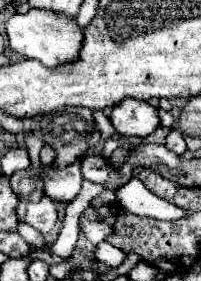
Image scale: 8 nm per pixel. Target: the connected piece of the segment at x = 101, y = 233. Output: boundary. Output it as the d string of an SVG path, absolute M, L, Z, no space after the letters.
M84 217L80 219L80 225L84 227L84 233L88 237L88 241L92 245L98 245L100 241L108 239L114 235L114 225L112 223L102 223L102 221L84 221Z

